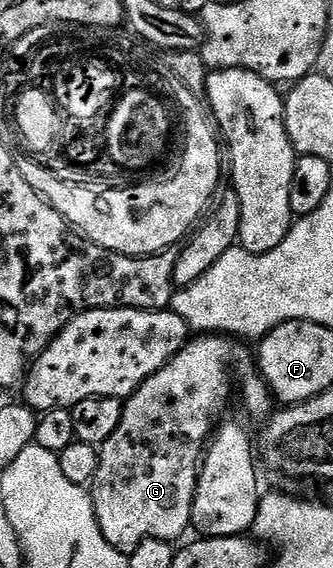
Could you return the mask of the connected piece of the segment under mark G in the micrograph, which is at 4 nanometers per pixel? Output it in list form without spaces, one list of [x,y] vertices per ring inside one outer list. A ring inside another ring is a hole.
[[[226,335],[196,338],[188,340],[161,371],[149,375],[135,394],[123,401],[121,423],[117,423],[117,431],[99,449],[99,470],[89,492],[101,531],[115,549],[130,551],[150,537],[175,543],[191,525],[191,505],[200,472],[197,466],[231,397],[231,369],[227,365],[243,365],[247,361],[247,353],[236,338]]]

